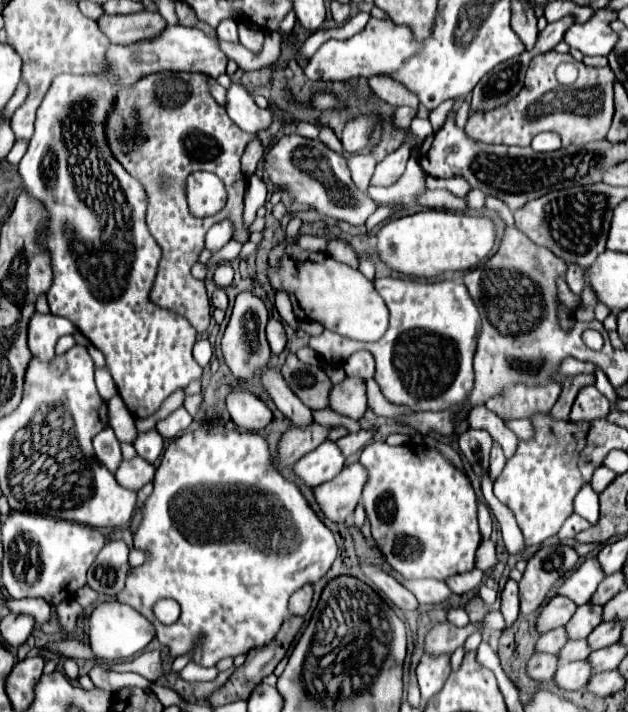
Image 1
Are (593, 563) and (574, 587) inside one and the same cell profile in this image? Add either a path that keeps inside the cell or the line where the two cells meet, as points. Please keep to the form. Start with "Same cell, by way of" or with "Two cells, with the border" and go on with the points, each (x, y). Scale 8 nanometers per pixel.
Same cell, by way of (581, 576)

